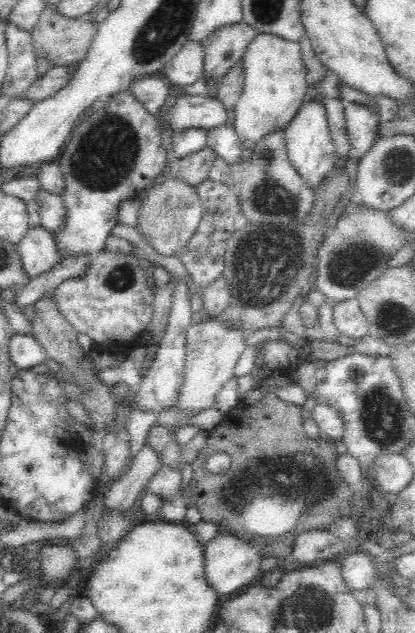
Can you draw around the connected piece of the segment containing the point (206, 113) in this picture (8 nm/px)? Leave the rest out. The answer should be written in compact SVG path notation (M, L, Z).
M179 94L175 102L167 110L167 121L171 132L189 128L209 130L217 125L225 124L227 114L223 103L213 97L203 95Z

